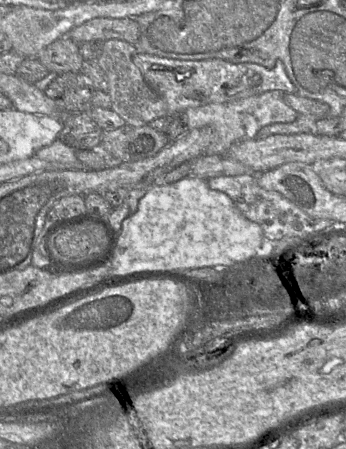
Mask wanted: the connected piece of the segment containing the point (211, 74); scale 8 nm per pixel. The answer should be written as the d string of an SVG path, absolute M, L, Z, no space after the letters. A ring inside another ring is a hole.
M138 53L133 61L145 81L164 99L171 116L180 115L190 107L233 102L271 90L296 93L296 87L280 60L272 69L256 63L233 63L221 58L179 60L147 53Z

